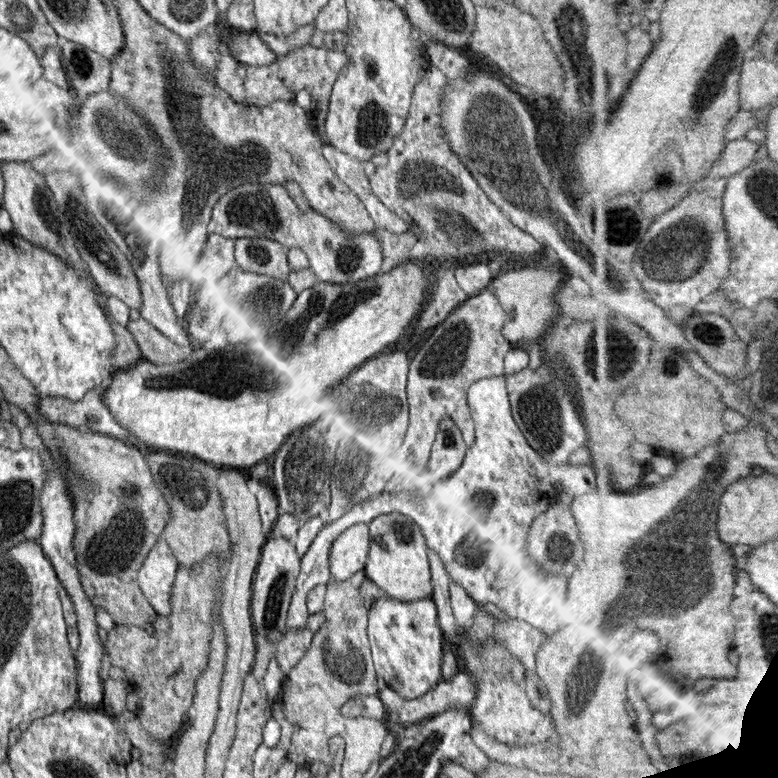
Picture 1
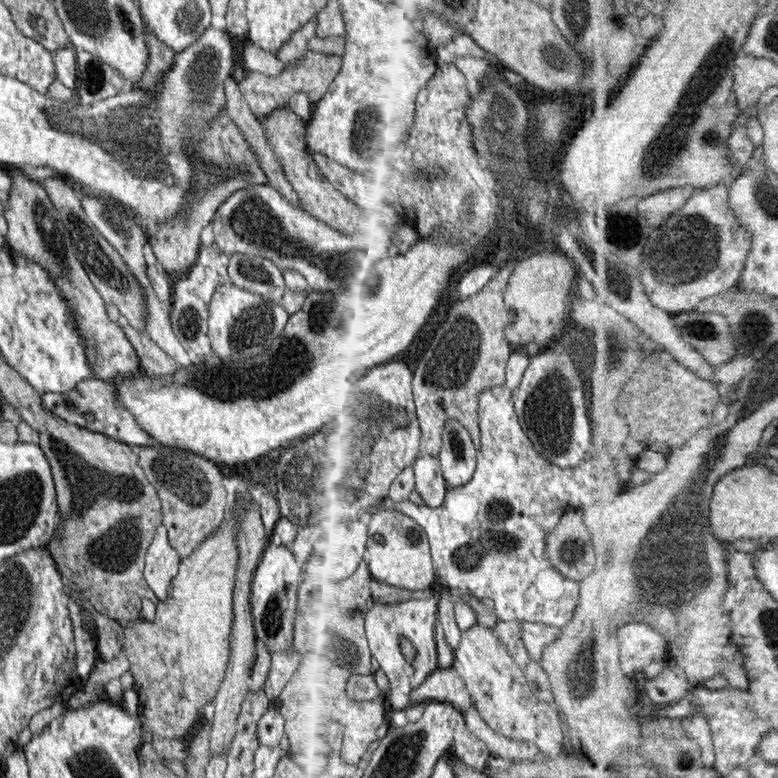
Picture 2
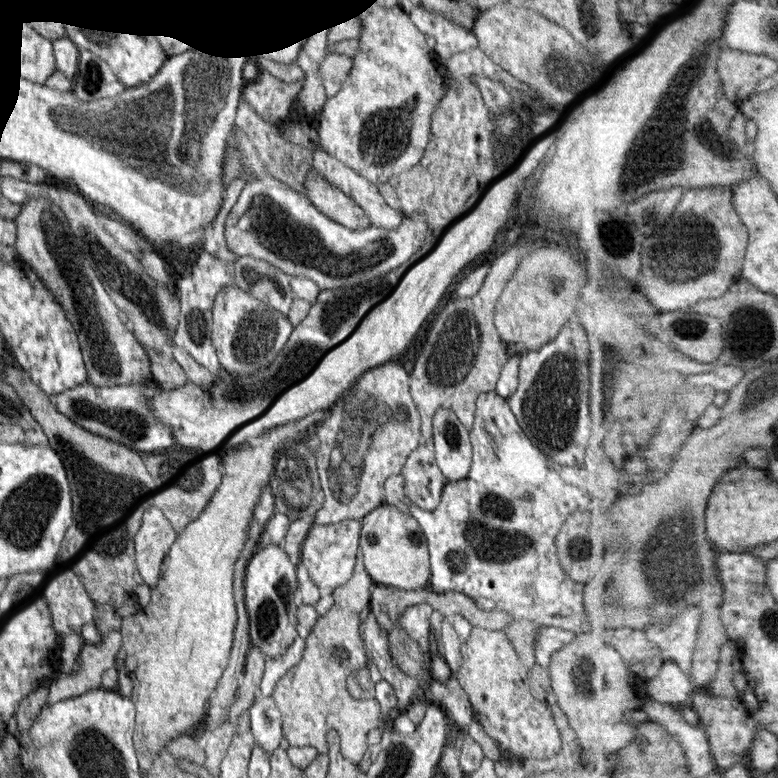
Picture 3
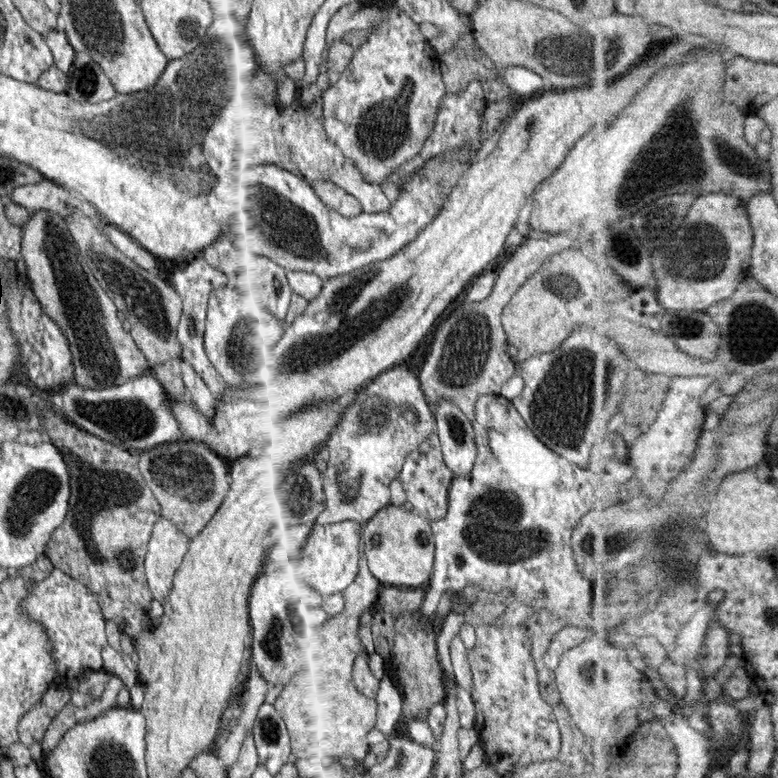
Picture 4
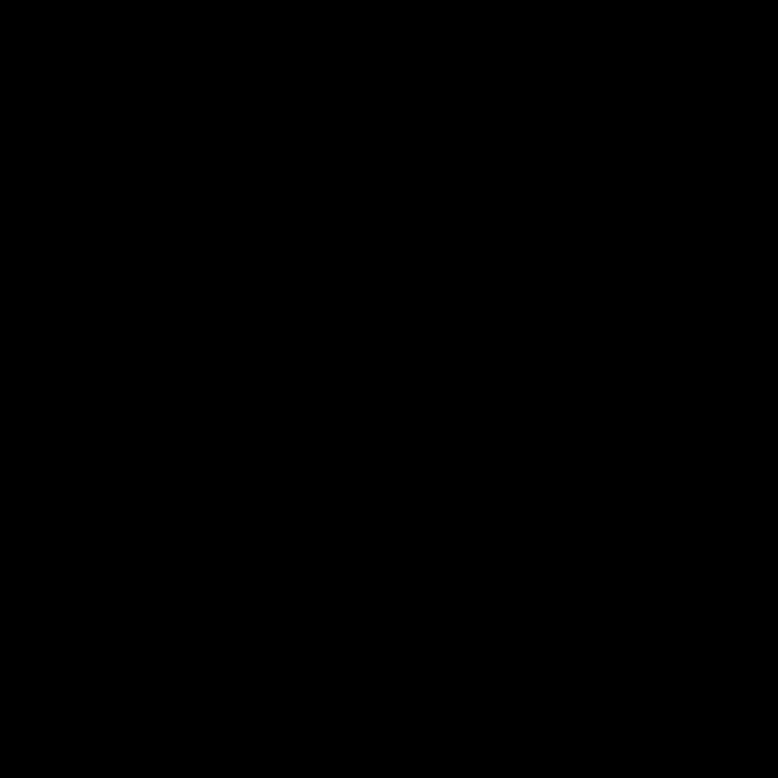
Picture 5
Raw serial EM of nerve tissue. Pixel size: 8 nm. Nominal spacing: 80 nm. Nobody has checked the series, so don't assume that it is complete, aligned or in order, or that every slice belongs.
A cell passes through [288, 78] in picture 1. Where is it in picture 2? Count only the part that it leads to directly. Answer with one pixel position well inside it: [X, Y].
[313, 74]

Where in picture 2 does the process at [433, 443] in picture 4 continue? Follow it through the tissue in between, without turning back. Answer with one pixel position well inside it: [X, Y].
[430, 485]

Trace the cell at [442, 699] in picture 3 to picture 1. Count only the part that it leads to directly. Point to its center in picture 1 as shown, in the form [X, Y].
[461, 690]

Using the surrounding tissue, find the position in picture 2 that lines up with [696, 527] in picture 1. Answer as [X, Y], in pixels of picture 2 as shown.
[690, 519]

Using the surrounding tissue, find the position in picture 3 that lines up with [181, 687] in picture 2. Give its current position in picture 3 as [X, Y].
[175, 674]

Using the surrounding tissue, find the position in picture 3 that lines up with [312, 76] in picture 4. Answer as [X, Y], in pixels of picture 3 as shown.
[318, 87]

